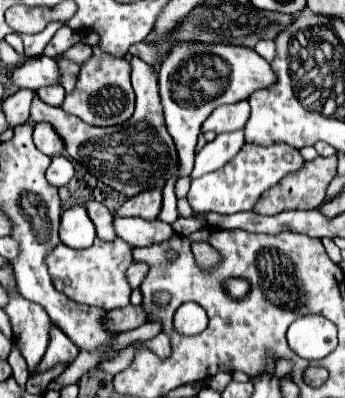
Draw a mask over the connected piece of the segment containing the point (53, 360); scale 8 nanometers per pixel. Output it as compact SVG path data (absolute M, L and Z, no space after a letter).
M53 325L50 330L50 343L42 358L42 364L38 364L36 372L34 374L42 374L50 368L54 368L56 364L72 364L78 356L78 348L76 344L72 344L72 340L58 328L58 326Z

